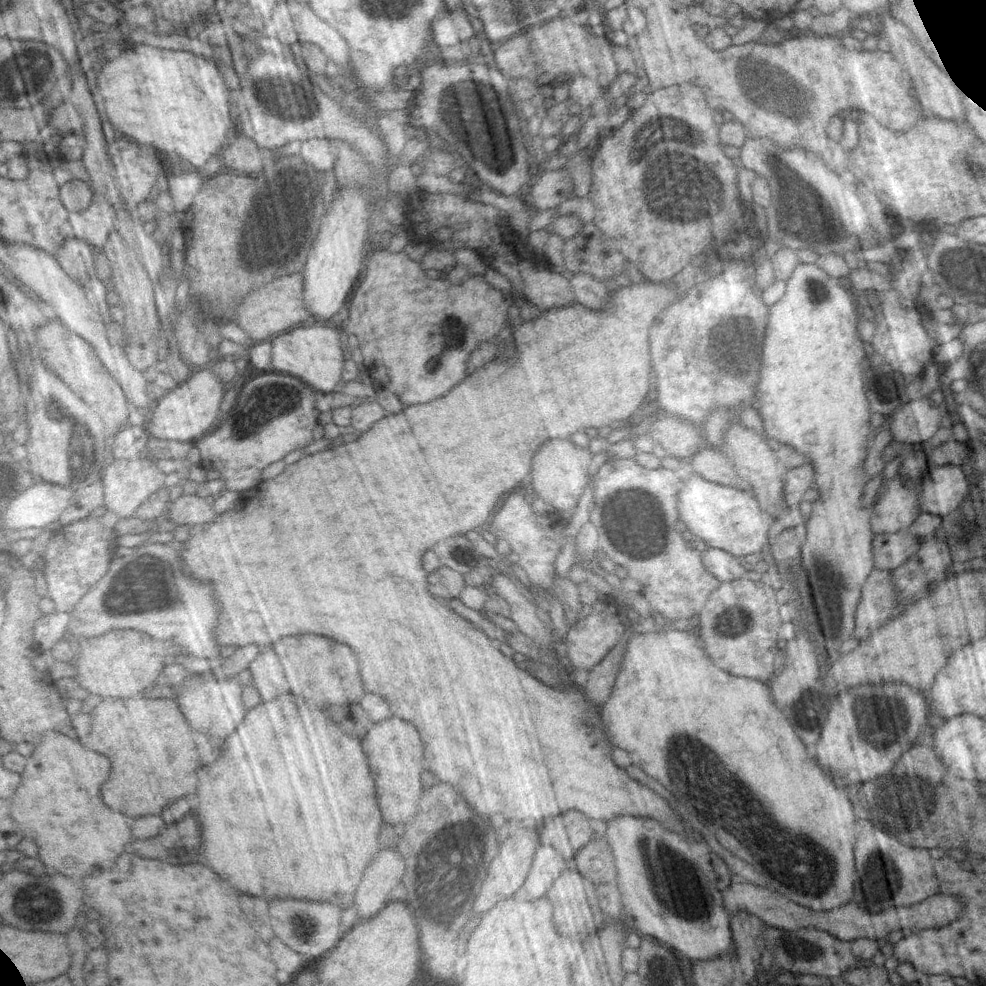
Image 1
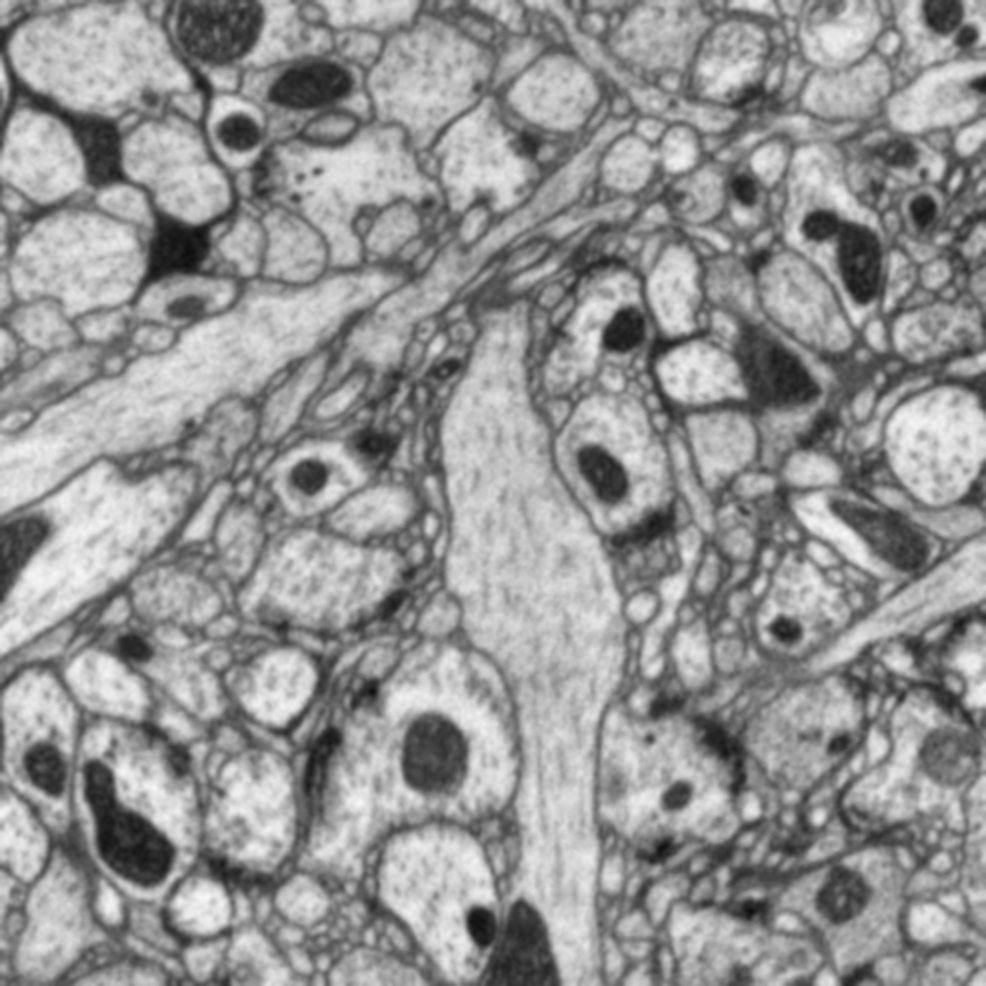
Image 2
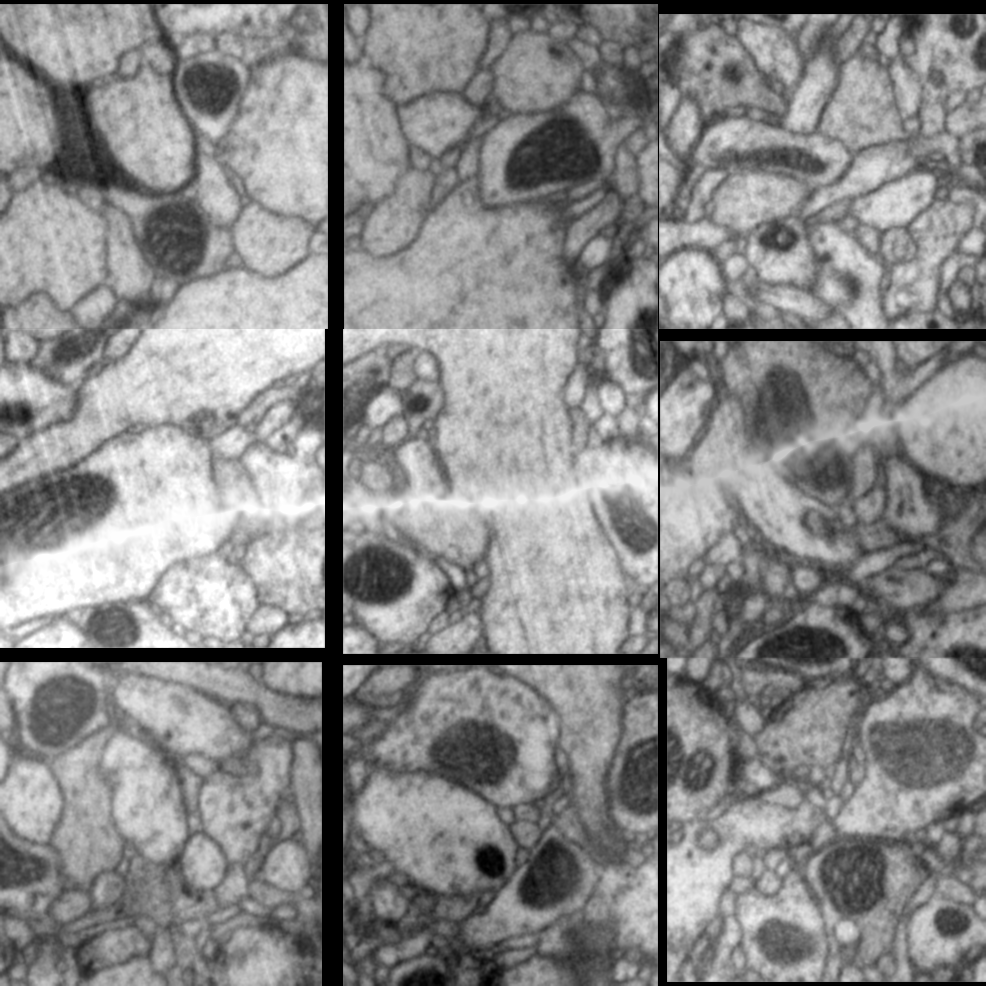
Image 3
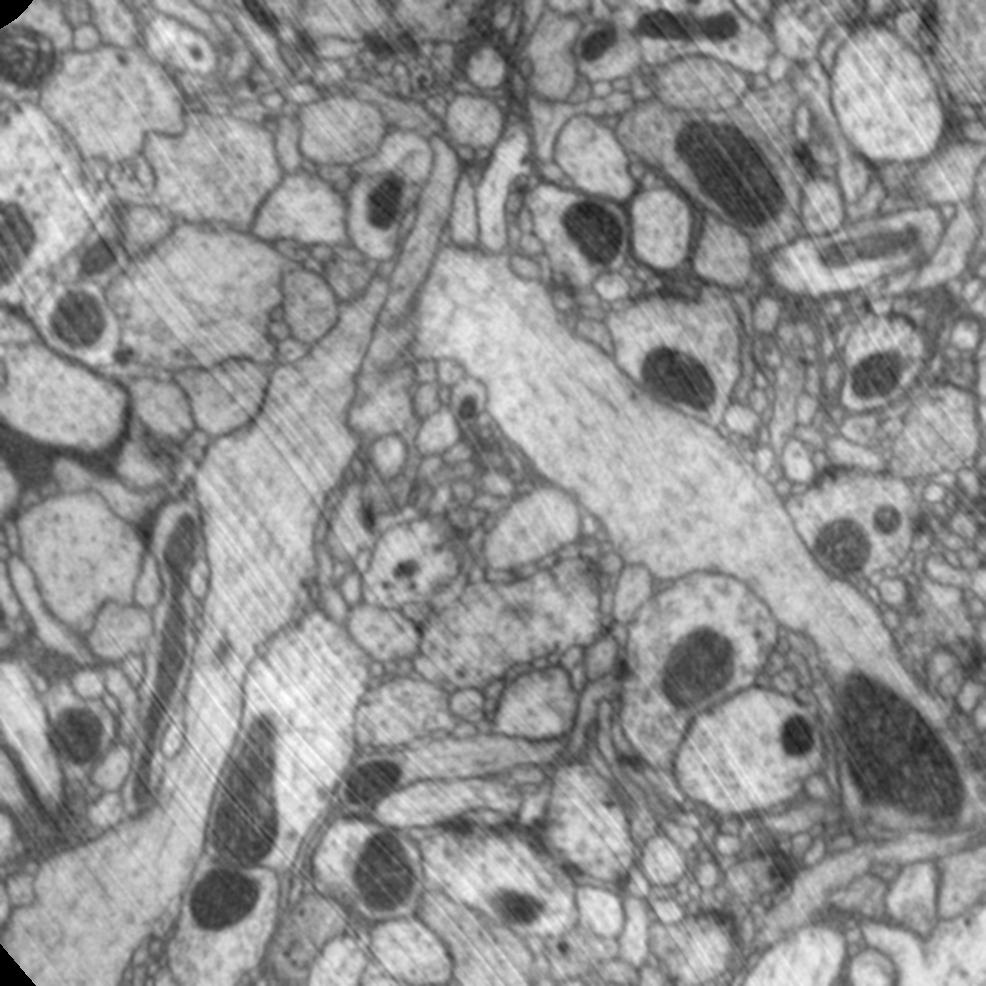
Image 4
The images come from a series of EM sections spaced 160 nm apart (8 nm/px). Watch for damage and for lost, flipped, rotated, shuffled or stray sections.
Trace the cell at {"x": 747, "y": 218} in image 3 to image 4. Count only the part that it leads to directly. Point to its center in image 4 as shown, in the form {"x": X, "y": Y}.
{"x": 551, "y": 44}

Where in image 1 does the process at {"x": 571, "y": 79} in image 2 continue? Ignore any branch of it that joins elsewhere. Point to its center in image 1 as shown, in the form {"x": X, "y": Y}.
{"x": 120, "y": 663}

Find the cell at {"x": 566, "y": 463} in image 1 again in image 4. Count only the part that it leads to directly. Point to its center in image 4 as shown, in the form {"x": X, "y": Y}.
{"x": 528, "y": 530}

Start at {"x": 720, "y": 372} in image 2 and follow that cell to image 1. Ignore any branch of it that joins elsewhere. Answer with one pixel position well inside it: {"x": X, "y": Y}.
{"x": 315, "y": 355}

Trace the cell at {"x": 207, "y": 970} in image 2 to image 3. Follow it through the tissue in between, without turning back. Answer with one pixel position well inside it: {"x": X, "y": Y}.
{"x": 234, "y": 888}

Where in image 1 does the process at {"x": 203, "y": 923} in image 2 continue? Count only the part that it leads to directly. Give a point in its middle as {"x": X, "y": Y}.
{"x": 944, "y": 490}

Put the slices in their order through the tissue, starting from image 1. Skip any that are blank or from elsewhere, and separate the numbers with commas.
1, 3, 4, 2

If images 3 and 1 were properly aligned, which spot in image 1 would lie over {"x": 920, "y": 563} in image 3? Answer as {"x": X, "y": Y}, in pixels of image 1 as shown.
{"x": 329, "y": 80}

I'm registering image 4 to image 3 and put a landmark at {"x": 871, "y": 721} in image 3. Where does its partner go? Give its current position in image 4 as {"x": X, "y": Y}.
{"x": 982, "y": 392}

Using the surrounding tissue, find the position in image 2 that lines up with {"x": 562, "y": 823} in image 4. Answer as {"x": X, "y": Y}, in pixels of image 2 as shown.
{"x": 234, "y": 800}

